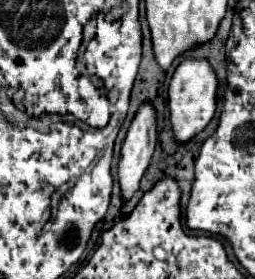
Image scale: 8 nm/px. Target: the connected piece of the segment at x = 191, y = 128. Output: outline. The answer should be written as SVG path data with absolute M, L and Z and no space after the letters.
M190 59L178 65L168 87L168 109L176 143L188 143L210 123L210 119L216 113L216 89L218 79L206 59Z

